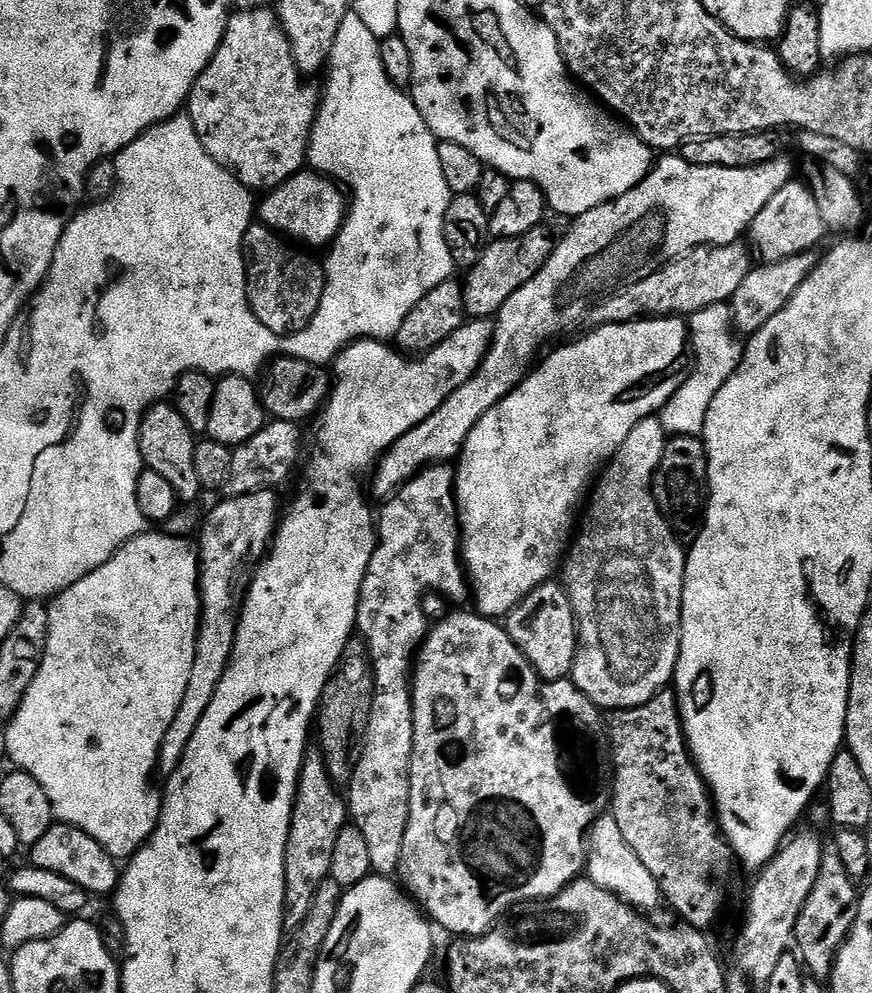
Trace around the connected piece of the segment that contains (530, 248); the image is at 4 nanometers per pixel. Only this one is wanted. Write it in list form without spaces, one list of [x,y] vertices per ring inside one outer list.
[[[541,226],[518,238],[493,239],[489,243],[482,258],[478,258],[473,268],[467,269],[468,280],[463,283],[464,311],[469,317],[495,317],[502,310],[502,306],[506,306],[509,298],[522,290],[522,286],[526,286],[526,282],[530,282],[530,278],[534,278],[534,274],[544,268],[554,247],[554,236],[552,240],[546,229],[547,227]]]

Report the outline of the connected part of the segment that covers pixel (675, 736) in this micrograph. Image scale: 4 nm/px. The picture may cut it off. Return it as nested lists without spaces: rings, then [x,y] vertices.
[[[675,691],[659,692],[650,702],[637,708],[613,711],[611,716],[610,737],[615,780],[612,781],[610,814],[618,822],[626,842],[630,842],[630,850],[634,850],[634,854],[642,858],[642,866],[654,874],[661,897],[680,915],[677,917],[694,928],[711,929],[711,924],[719,922],[724,903],[728,900],[734,857],[728,839],[720,831],[720,821],[704,775],[688,751],[684,723],[680,720],[680,702]]]

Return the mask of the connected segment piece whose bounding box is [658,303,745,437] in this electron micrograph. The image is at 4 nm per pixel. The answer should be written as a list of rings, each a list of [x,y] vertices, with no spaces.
[[[727,303],[715,304],[709,308],[703,308],[700,312],[693,312],[690,317],[690,336],[694,341],[694,352],[696,348],[696,369],[685,379],[684,384],[666,402],[666,406],[661,408],[658,415],[664,431],[672,436],[699,436],[703,437],[706,426],[706,414],[722,386],[736,373],[736,368],[740,364],[740,359],[744,357],[745,345],[736,341],[737,333],[734,331],[734,321],[732,319],[732,309]]]

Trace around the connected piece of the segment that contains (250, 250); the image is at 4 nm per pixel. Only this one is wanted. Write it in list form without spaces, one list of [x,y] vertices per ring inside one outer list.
[[[254,222],[246,230],[243,254],[244,264],[248,267],[248,301],[258,322],[281,338],[302,331],[316,317],[326,283],[321,261],[319,264],[307,256],[307,251],[291,246],[296,247],[265,224]]]

